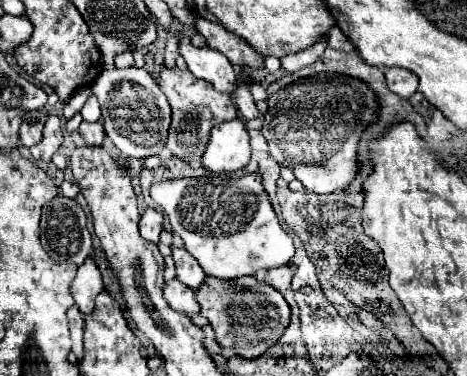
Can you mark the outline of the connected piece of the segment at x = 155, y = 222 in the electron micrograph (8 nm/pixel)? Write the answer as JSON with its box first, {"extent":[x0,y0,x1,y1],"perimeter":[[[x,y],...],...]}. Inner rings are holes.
{"extent":[140,207,162,243],"perimeter":[[[148,207],[140,219],[140,235],[150,243],[158,243],[162,233],[162,221],[162,213]]]}

